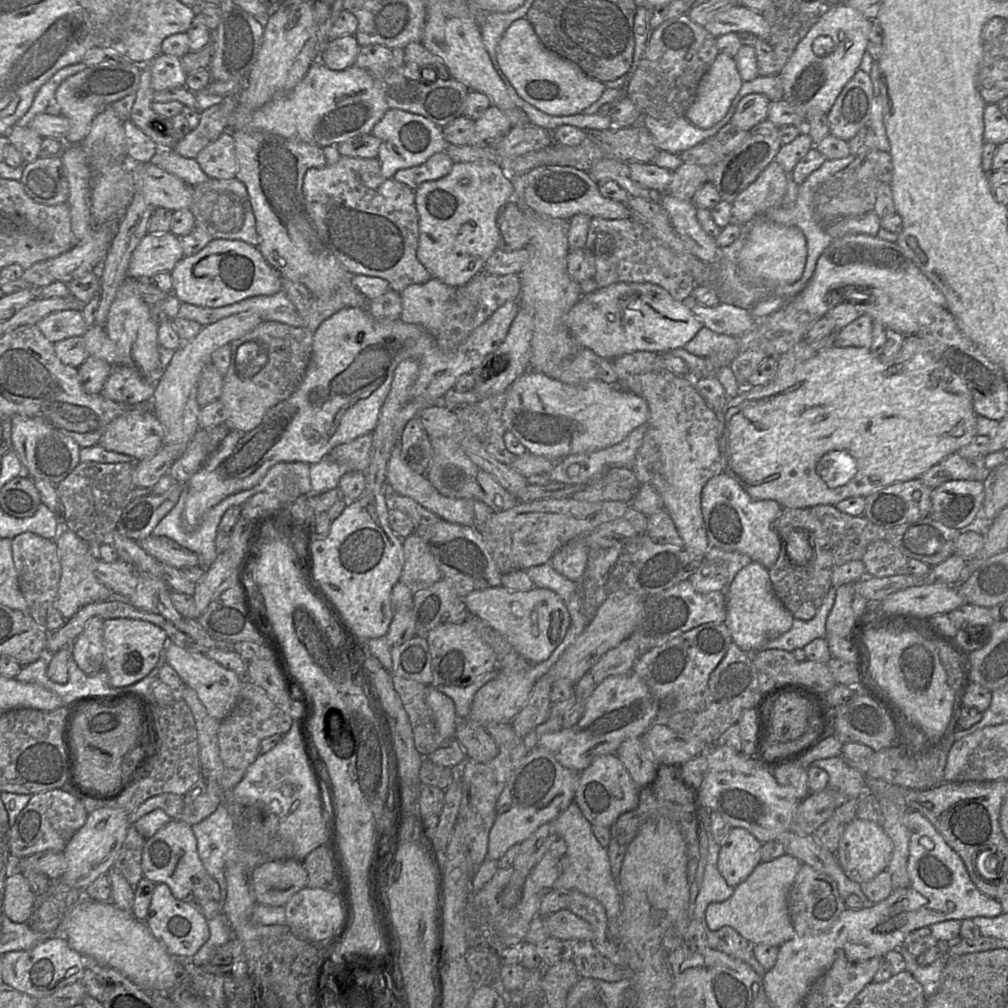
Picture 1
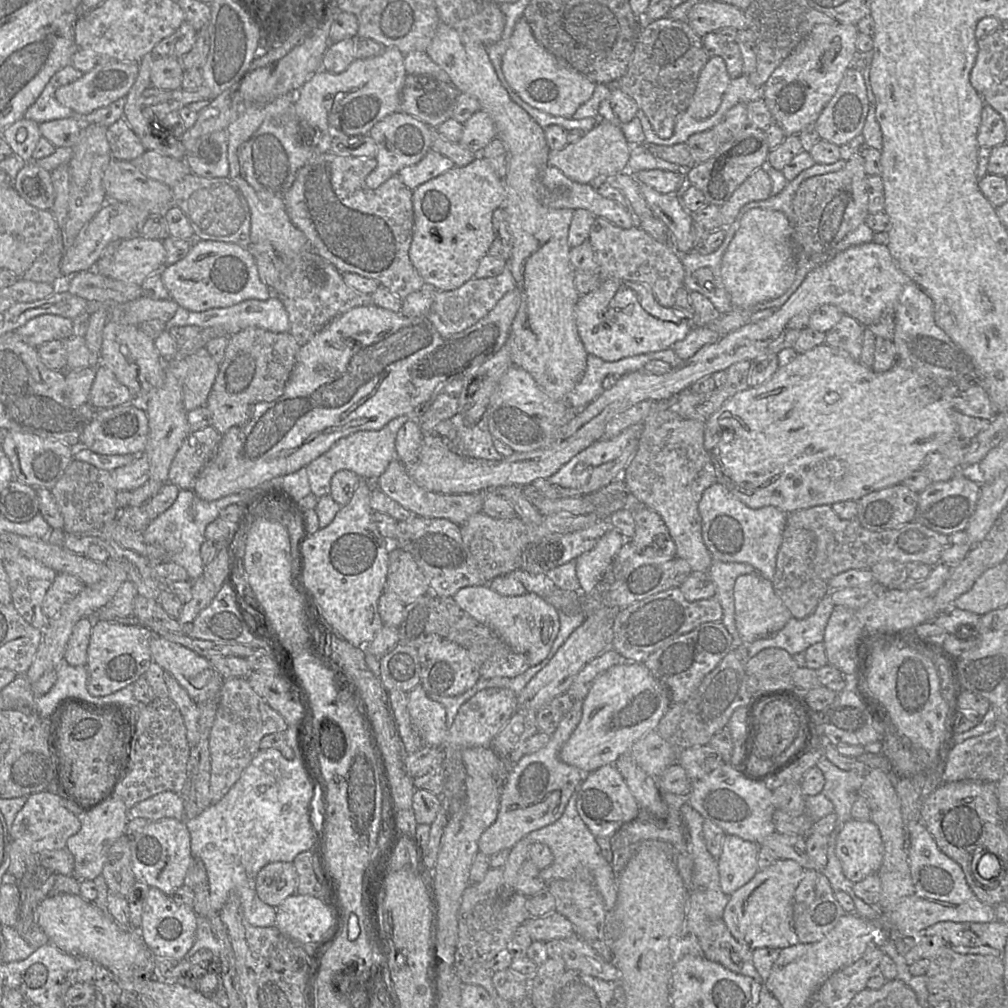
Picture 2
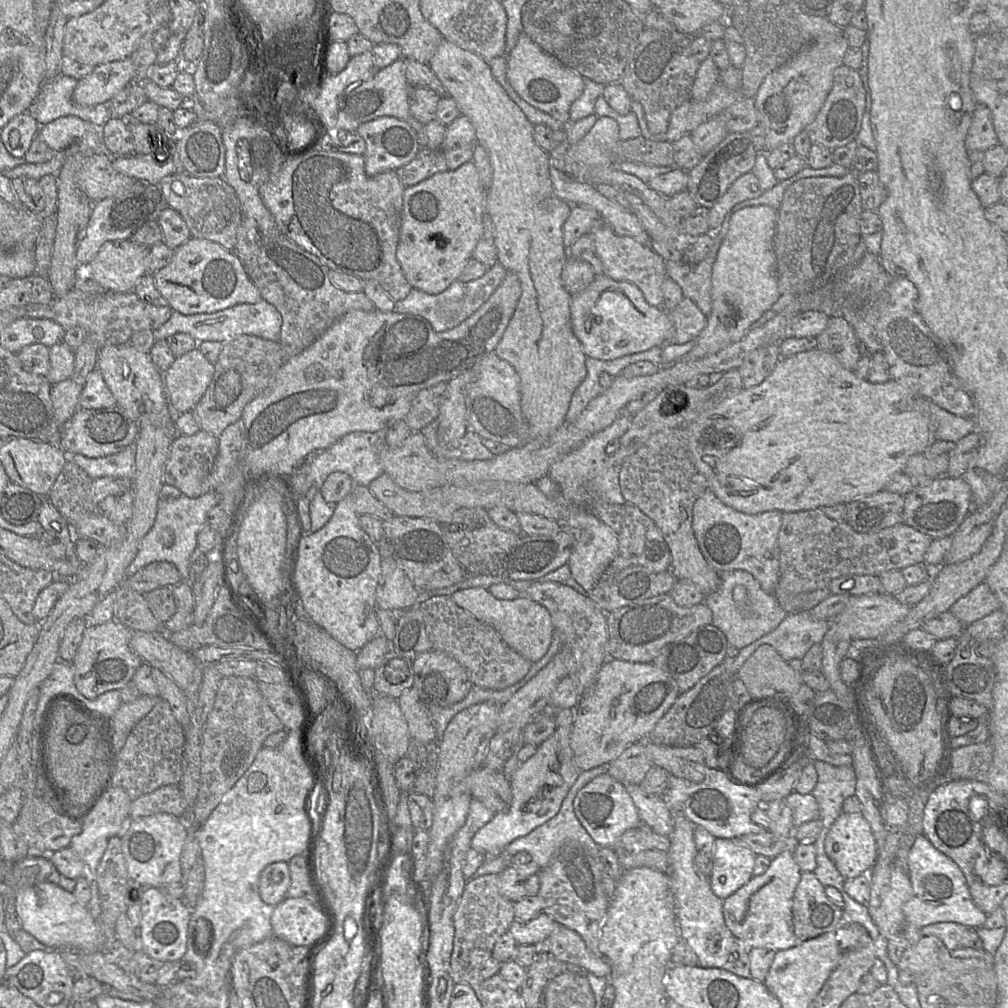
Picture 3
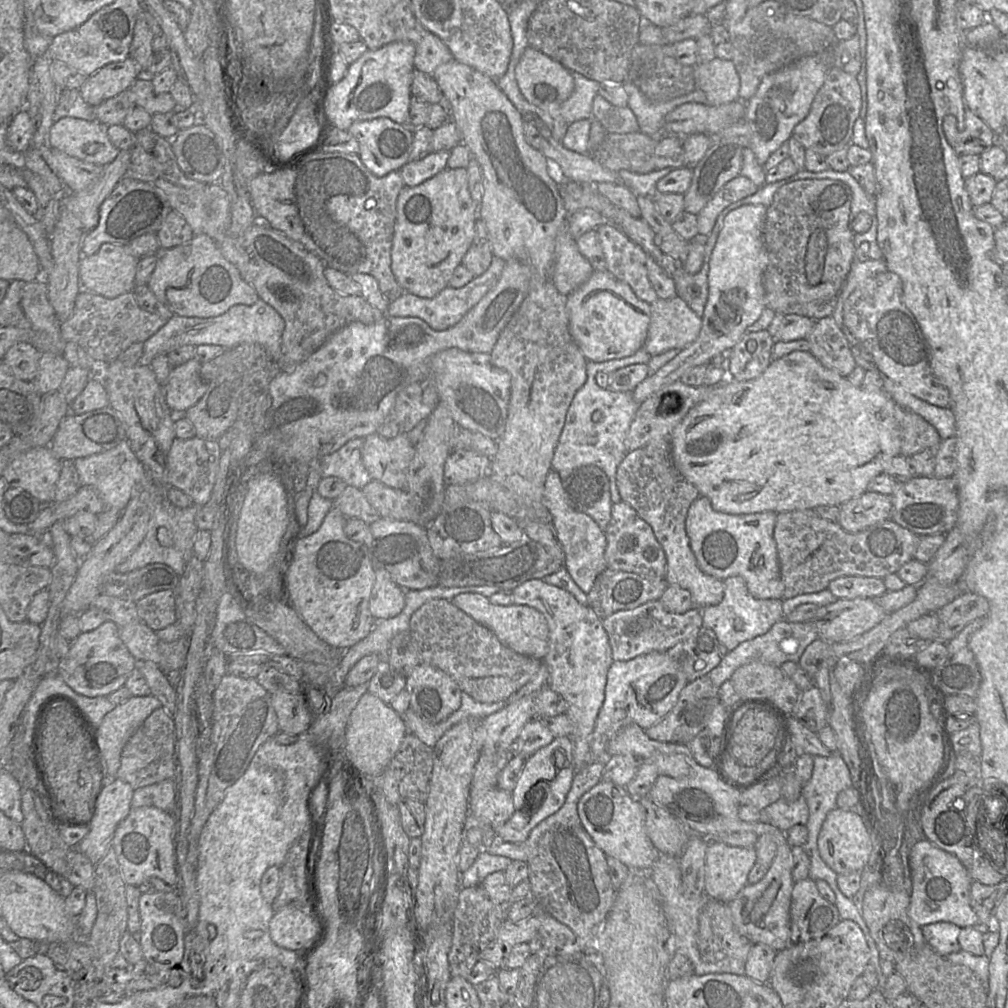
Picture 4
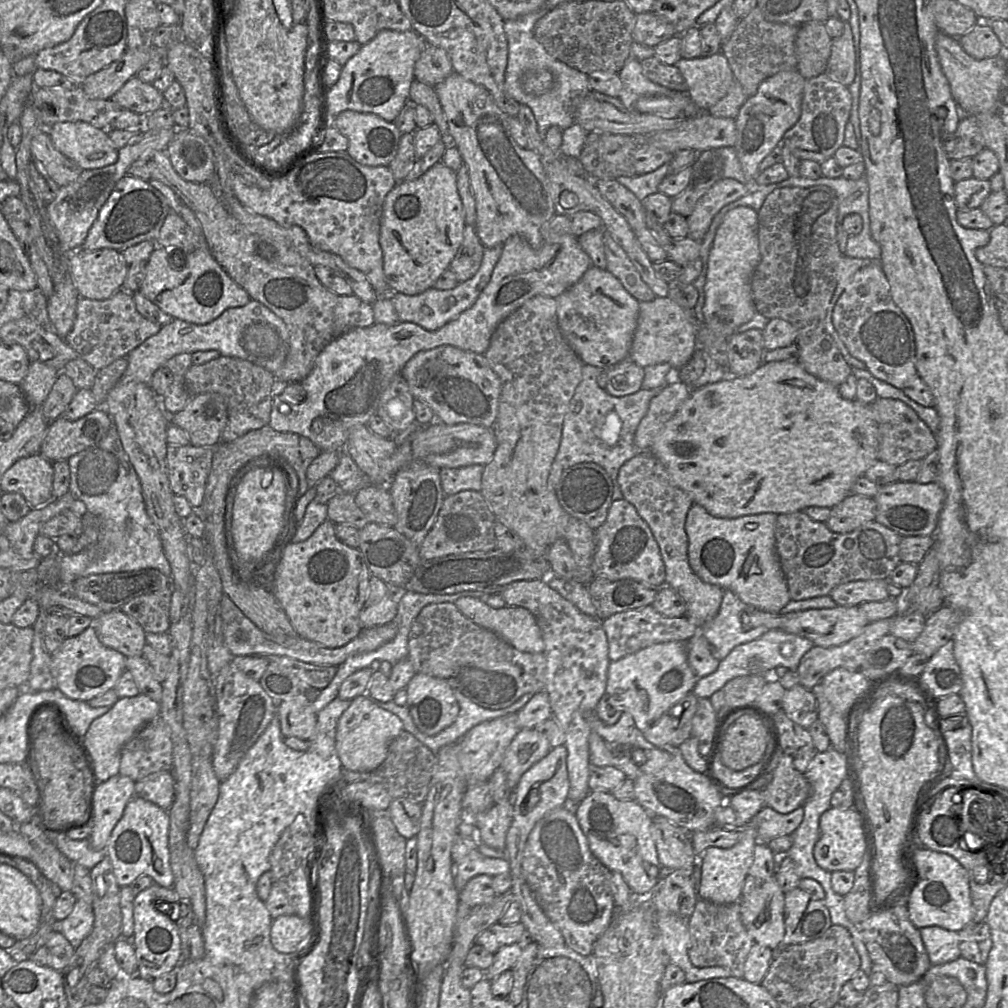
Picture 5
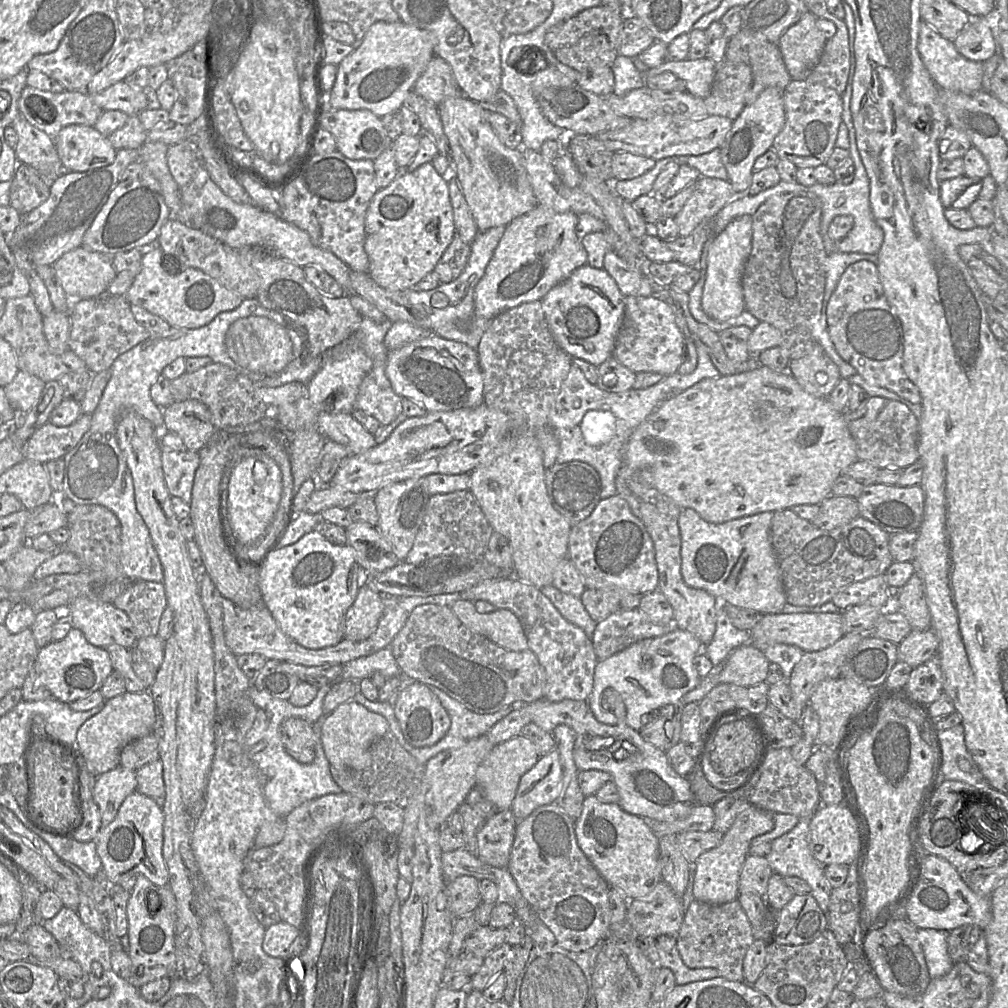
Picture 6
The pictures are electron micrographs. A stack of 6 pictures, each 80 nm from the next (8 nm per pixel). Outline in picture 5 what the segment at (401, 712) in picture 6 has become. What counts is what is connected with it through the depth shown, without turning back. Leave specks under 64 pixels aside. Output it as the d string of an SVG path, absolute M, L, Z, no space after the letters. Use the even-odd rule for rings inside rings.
M415 673L405 689L405 706L417 729L425 735L435 735L455 721L459 705L444 680Z

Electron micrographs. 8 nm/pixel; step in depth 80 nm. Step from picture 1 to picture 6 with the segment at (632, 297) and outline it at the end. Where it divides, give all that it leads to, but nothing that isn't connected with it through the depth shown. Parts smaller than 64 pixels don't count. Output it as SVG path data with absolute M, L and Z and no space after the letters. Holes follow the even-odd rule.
M585 264L553 287L540 301L557 344L572 358L599 366L612 357L624 318L624 298L614 279L602 268Z

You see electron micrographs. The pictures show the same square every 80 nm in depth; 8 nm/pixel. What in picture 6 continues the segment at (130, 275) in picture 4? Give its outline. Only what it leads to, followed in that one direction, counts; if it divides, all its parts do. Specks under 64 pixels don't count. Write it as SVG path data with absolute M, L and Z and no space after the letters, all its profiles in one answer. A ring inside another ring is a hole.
M81 245L64 253L52 264L52 268L72 303L72 300L108 295L107 288L117 275L111 260L111 256Z

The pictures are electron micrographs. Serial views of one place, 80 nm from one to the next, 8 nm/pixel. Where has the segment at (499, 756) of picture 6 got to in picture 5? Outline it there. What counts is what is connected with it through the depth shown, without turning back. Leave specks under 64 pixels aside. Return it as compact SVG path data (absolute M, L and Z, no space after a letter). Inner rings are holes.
M534 728L519 731L507 747L500 765L506 774L510 790L515 789L521 776L543 759L550 749L547 738Z

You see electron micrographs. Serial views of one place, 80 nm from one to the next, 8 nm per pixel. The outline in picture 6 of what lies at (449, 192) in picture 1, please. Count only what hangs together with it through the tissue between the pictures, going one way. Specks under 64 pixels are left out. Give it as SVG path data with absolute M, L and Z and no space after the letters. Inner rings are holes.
M425 163L411 172L408 170L401 170L401 173L395 178L395 180L393 180L387 187L379 189L371 200L366 214L365 232L366 239L364 248L369 258L368 274L370 275L370 277L379 286L390 291L407 292L411 290L415 284L417 284L429 273L434 271L436 264L438 263L445 250L448 248L448 246L456 236L453 209L449 196L448 180L436 171L432 163Z

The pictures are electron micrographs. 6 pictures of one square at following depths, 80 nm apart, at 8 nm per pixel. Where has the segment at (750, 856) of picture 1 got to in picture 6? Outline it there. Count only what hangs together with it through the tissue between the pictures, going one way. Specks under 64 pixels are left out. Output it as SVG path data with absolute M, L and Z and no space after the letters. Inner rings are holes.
M753 805L745 808L737 815L731 827L723 833L721 843L697 858L692 865L692 893L695 900L707 904L725 904L738 899L740 873L749 855L751 841L773 829L772 814L774 813L763 811Z

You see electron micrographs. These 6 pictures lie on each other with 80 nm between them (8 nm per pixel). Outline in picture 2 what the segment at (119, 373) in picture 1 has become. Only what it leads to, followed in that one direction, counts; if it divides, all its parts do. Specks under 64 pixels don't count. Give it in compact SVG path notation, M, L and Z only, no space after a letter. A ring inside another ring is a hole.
M98 365L87 403L93 408L111 408L131 404L132 401L128 388L108 368Z

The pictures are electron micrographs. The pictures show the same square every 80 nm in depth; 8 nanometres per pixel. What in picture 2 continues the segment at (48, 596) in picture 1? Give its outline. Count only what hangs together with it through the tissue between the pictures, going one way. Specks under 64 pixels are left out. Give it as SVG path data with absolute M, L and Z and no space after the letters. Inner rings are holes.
M4 544L3 565L8 577L11 604L26 622L42 631L50 621L42 612L42 602L57 573L11 544Z

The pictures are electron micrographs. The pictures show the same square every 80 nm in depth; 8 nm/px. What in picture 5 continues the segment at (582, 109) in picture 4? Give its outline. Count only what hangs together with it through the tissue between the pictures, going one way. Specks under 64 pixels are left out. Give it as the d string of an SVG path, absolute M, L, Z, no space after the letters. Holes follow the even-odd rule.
M533 48L533 54L520 54L519 62L513 62L514 58L508 55L508 62L505 72L505 89L518 103L527 105L536 120L538 132L544 136L550 126L558 126L562 130L567 129L574 119L574 100L582 98L591 92L589 88L588 75L577 69L571 68L565 63L552 57L545 48ZM548 70L555 78L554 87L541 95L532 95L524 91L522 76L527 71Z

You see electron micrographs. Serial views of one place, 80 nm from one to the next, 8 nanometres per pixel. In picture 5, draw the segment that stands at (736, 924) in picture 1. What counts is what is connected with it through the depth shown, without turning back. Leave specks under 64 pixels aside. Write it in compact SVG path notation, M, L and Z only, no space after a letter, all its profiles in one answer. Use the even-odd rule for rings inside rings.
M773 875L739 900L742 923L754 944L771 949L783 945L785 895Z

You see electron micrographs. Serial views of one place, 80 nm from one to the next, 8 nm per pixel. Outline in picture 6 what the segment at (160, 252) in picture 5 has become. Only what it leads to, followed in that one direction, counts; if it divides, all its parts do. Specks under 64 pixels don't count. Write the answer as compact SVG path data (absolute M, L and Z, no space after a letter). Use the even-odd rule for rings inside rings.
M160 248L142 254L140 272L124 297L131 305L140 306L161 317L170 327L189 329L209 324L217 315L237 308L244 300L196 268L180 270L176 258L172 255L164 256ZM165 268L175 271L174 274Z

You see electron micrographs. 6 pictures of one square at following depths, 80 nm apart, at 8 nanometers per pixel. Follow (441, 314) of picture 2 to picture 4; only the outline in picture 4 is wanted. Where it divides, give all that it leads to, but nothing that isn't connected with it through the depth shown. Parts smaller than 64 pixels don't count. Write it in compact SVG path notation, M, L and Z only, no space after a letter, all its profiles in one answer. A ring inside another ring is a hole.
M493 256L490 266L485 272L474 277L459 288L445 287L434 297L425 298L408 292L391 301L386 313L395 317L417 317L425 321L434 330L445 330L455 325L478 301L492 289L499 280L505 261Z

